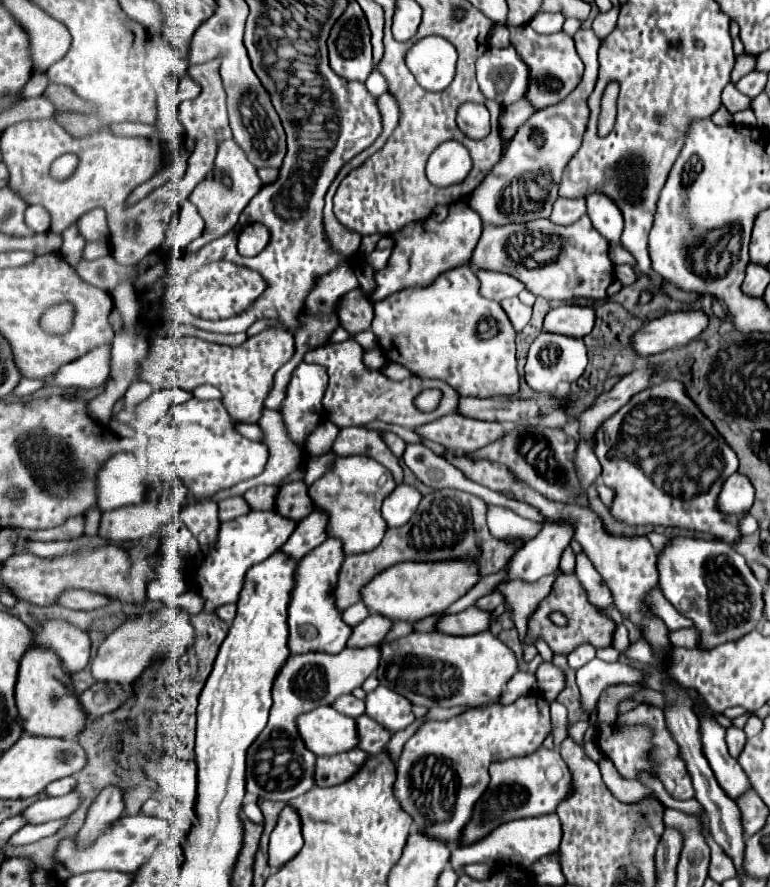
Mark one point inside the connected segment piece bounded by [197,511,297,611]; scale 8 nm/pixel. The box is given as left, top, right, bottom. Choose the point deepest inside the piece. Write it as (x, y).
(249, 539)

